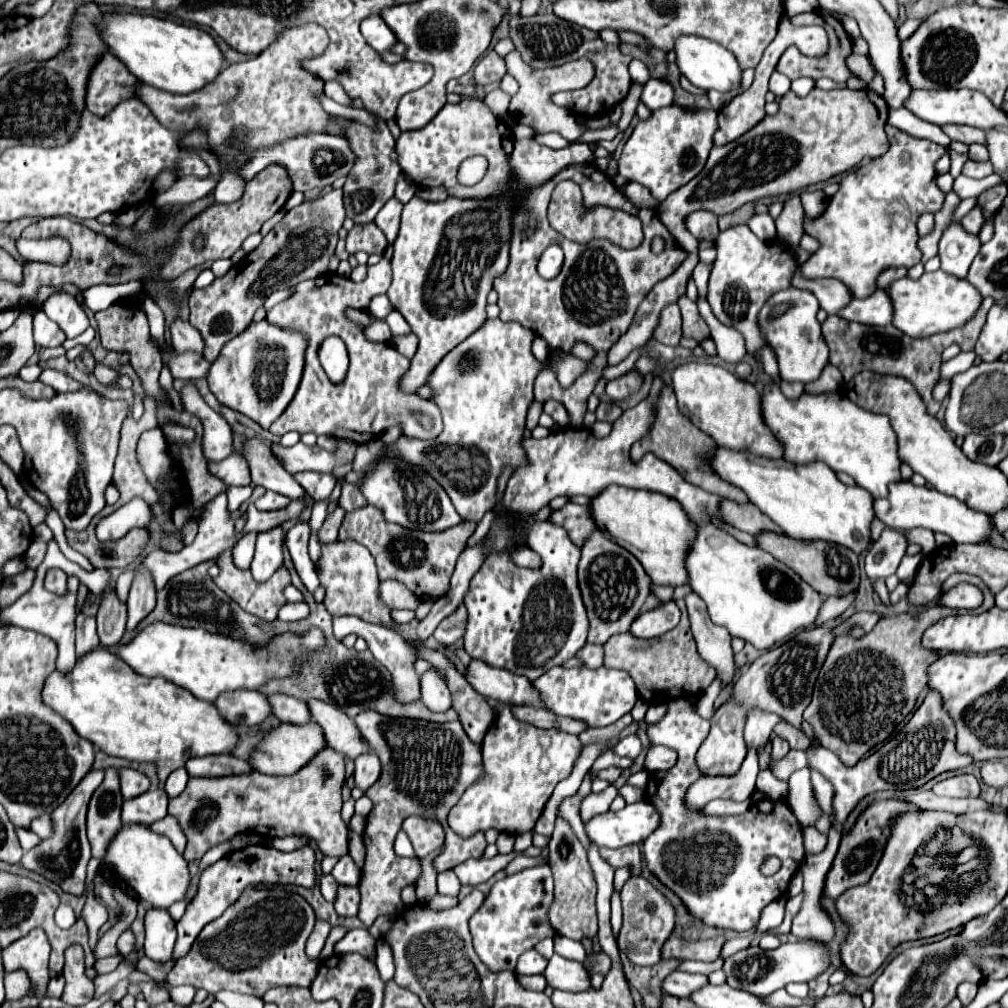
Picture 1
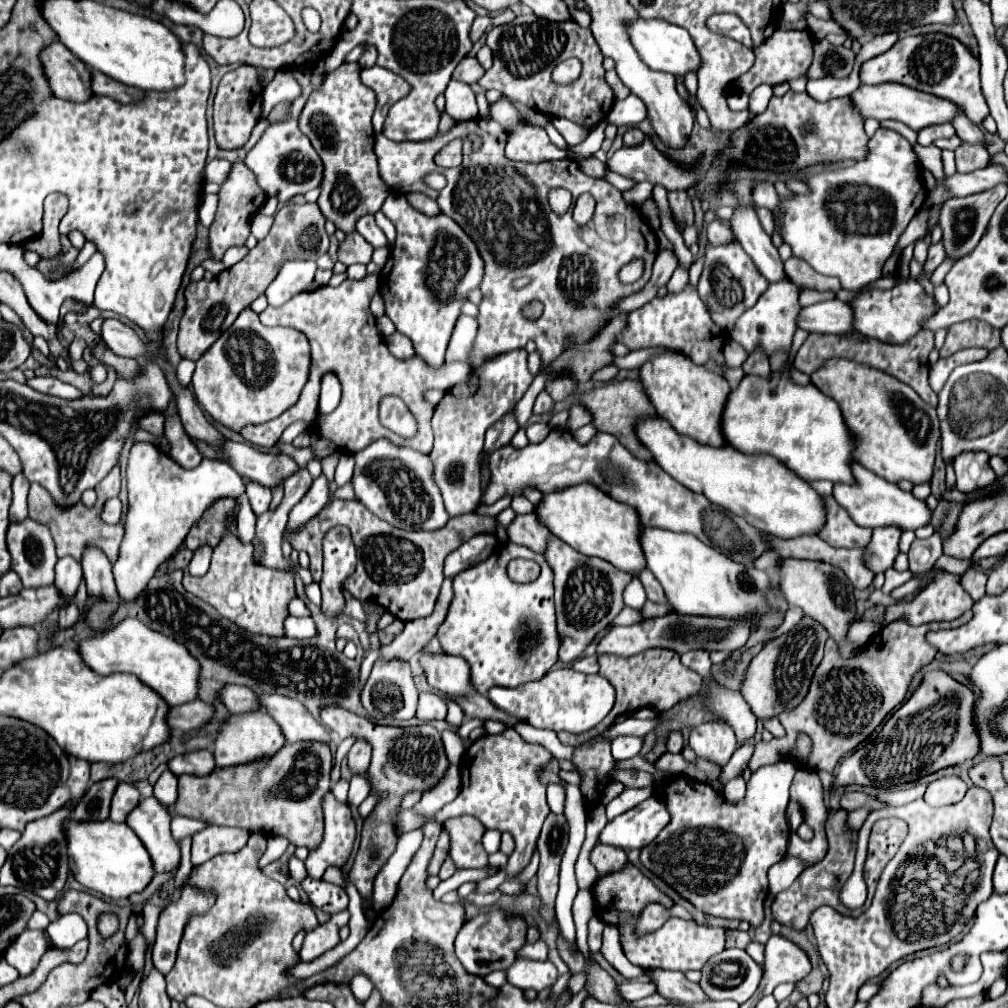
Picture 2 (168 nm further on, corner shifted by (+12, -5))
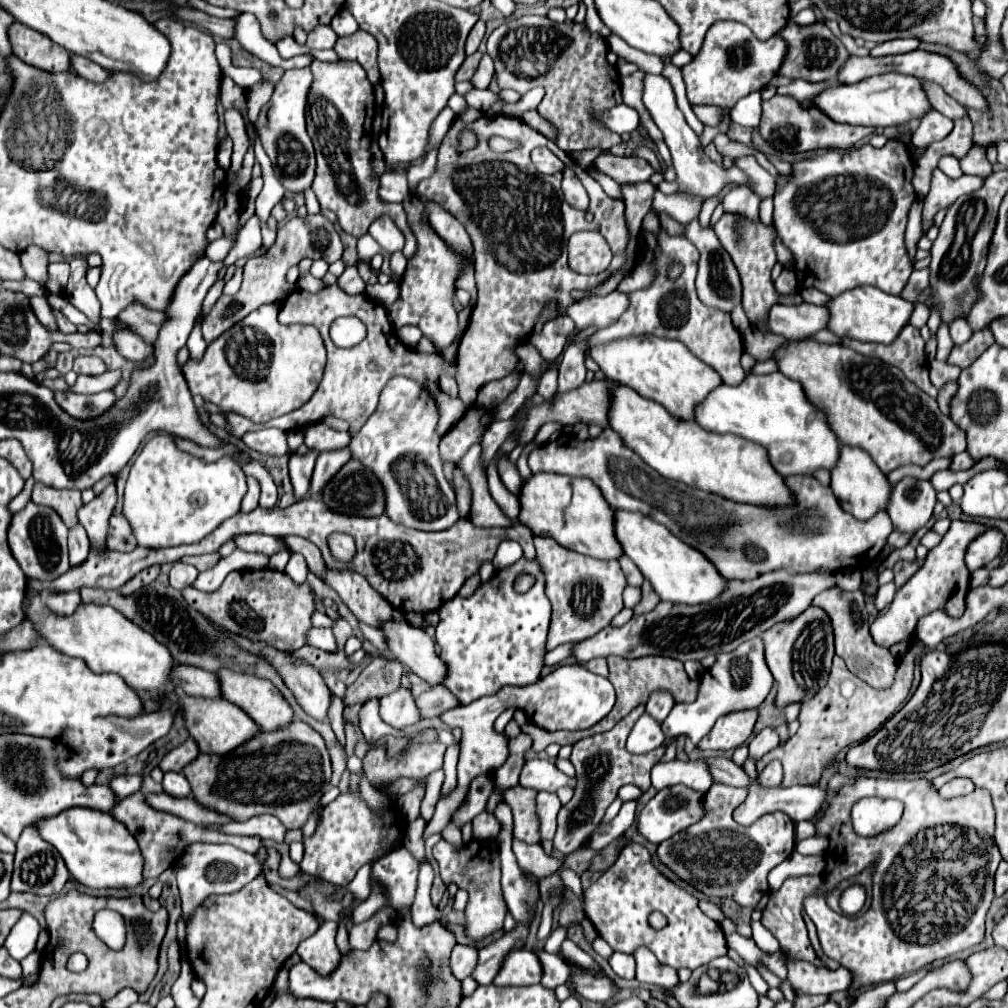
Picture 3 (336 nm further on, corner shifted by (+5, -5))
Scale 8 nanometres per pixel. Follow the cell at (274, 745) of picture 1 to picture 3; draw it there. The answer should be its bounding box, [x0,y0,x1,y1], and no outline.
[165,692,261,756]

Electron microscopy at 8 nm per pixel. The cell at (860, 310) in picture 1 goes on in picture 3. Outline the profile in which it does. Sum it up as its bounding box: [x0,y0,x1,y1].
[769,304,829,340]

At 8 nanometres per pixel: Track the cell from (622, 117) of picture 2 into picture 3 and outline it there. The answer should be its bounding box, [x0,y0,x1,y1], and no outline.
[599,104,639,134]

